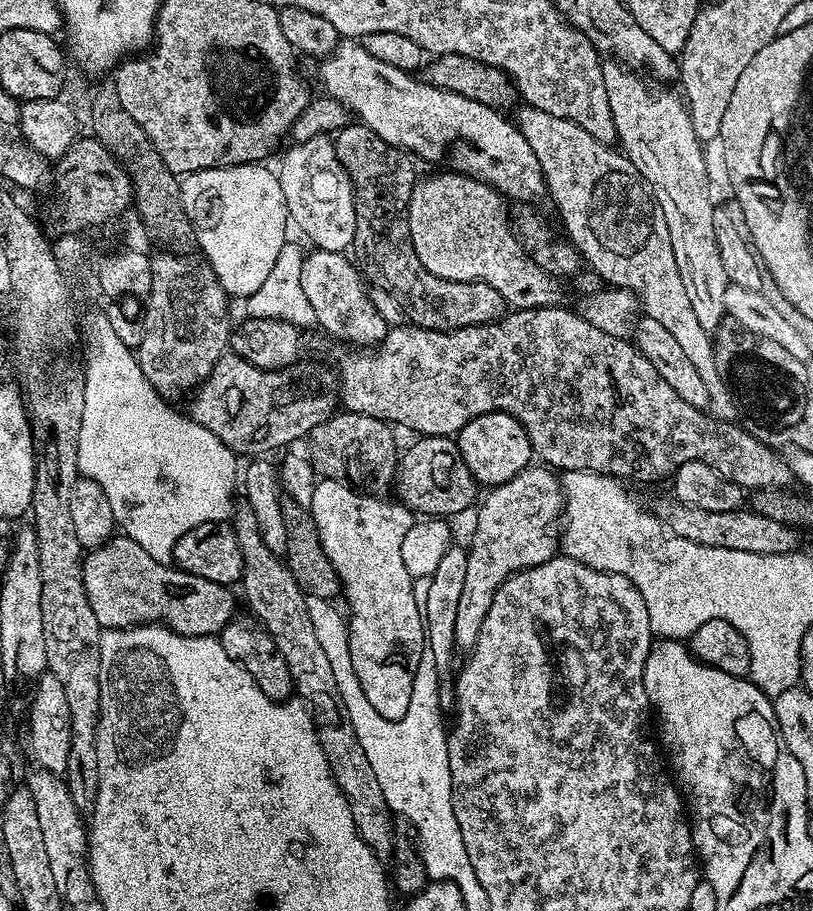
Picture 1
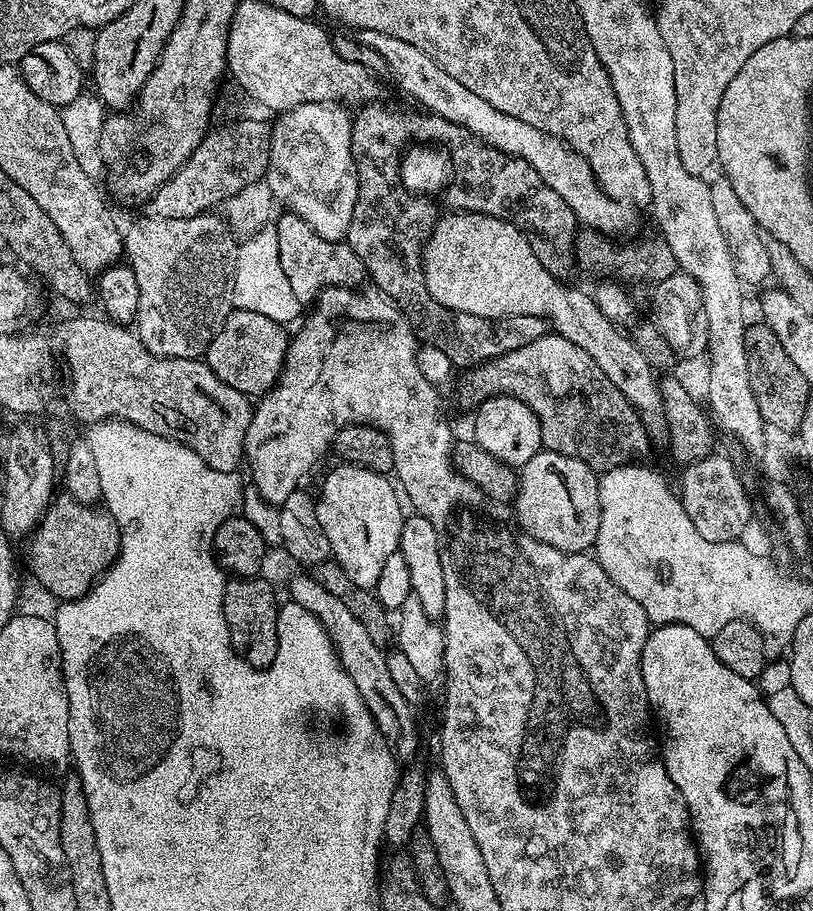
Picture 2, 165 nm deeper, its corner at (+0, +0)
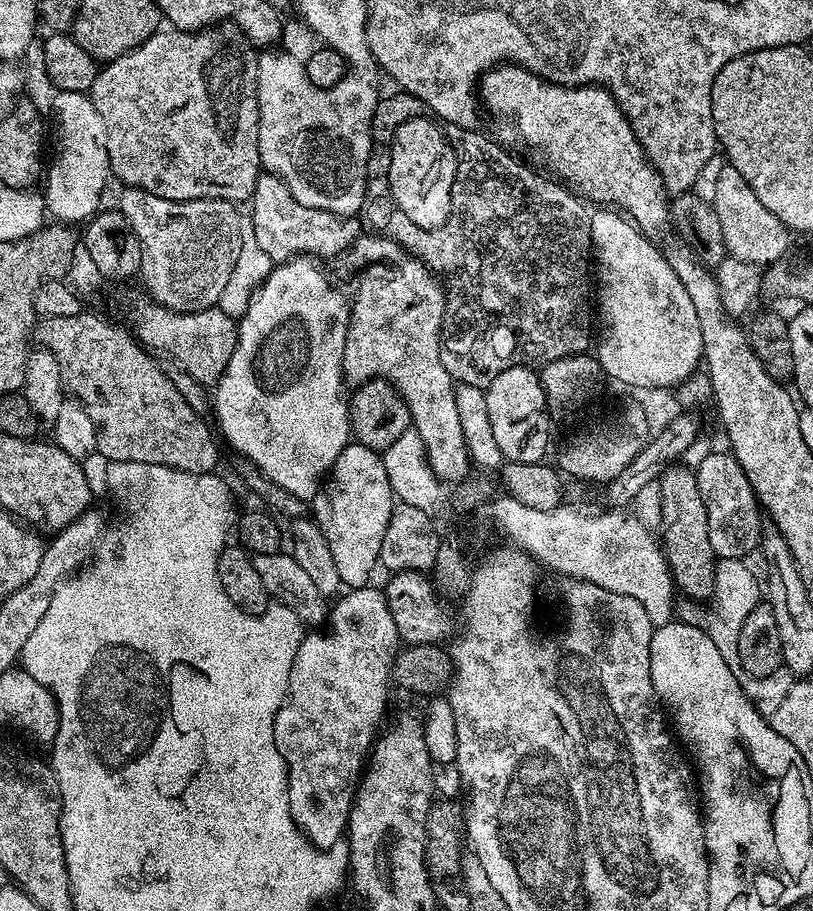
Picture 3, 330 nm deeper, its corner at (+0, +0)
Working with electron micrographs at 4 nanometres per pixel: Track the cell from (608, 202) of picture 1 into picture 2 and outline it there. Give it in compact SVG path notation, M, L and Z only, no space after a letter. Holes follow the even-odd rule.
M365 28L359 29L356 37L363 45L378 50L383 60L387 62L389 75L393 76L397 86L420 103L425 111L465 127L487 145L528 162L540 174L542 180L552 190L557 191L558 196L570 206L570 210L583 227L593 228L596 232L611 238L628 238L633 235L631 232L640 224L640 216L636 213L639 211L633 205L621 204L618 200L610 199L601 190L584 156L579 155L563 140L548 135L528 122L514 118L513 115L502 114L500 110L491 106L490 102L462 86L428 54L410 42L403 41L402 38L394 38L393 35Z

